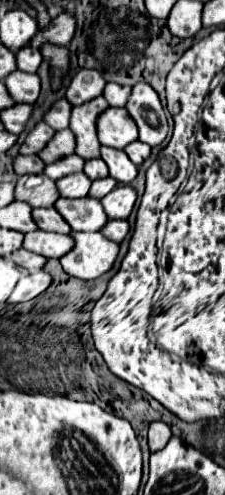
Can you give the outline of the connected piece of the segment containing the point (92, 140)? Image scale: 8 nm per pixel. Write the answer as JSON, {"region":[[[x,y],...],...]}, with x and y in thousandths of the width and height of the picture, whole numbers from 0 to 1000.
{"region":[[[431,196],[378,212],[324,216],[316,228],[316,265],[342,277],[342,313],[369,321],[431,321],[440,317],[440,277],[431,277],[431,236],[467,224],[484,208],[467,196]]]}

